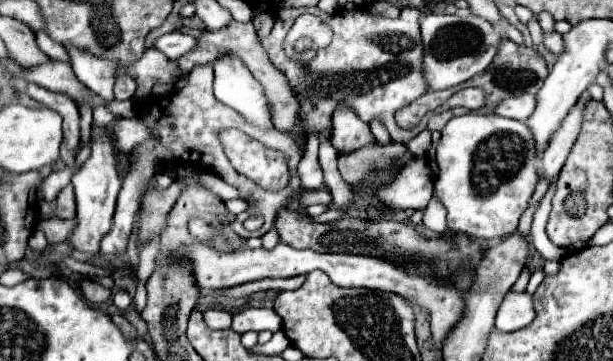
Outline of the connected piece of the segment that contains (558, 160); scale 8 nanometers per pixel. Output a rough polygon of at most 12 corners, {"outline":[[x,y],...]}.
{"outline":[[582,93],[540,155],[538,175],[552,181],[560,173],[582,129]]}

